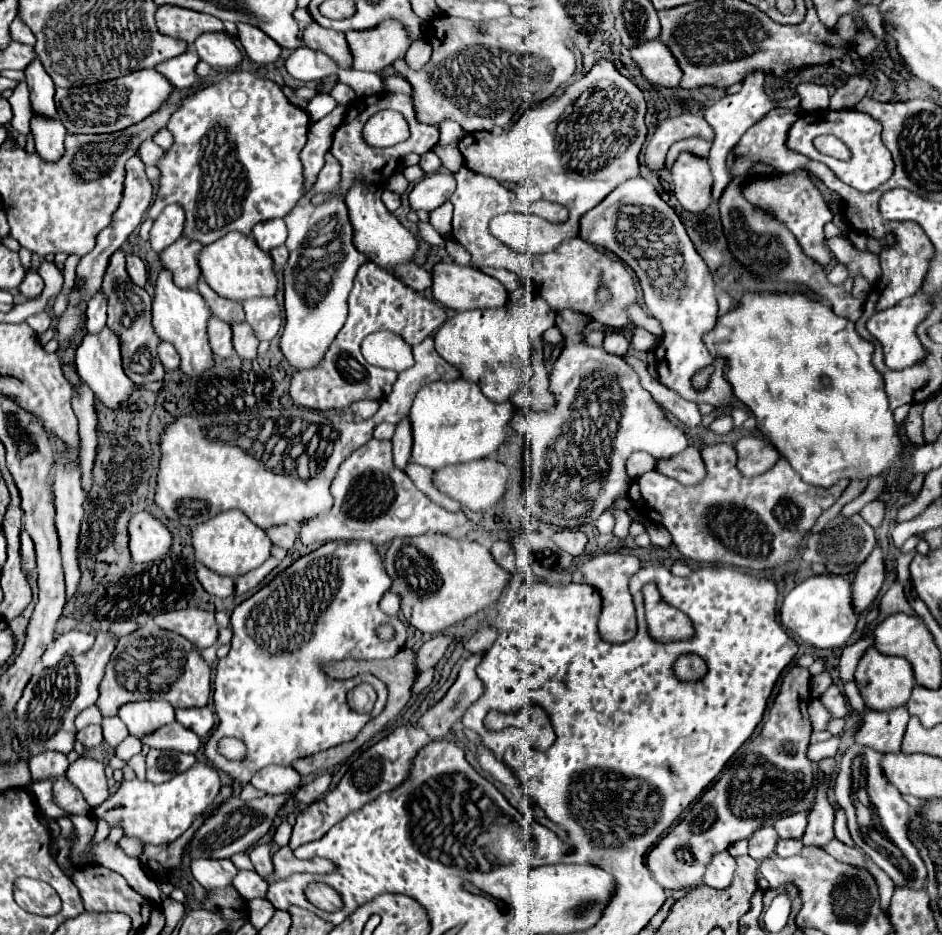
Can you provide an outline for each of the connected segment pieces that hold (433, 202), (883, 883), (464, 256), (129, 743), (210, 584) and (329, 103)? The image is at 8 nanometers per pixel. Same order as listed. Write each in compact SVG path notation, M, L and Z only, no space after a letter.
M432 174L422 178L410 192L410 208L432 212L450 200L456 188L452 174Z
M866 858L866 866L868 866L870 874L874 874L874 878L876 878L876 882L878 882L878 890L880 890L880 908L888 914L890 898L892 898L892 894L894 894L894 882L892 882L870 858Z
M448 238L448 240L446 240L446 250L448 250L448 254L454 258L454 262L456 262L456 264L472 266L468 250L466 250L462 244L458 244L454 238Z
M126 736L122 744L116 748L116 756L122 760L130 760L134 754L140 754L140 750L142 750L142 742L134 736Z
M196 564L196 570L198 570L196 572L198 574L198 580L206 588L208 594L218 596L218 598L226 598L226 596L232 596L234 594L234 578L220 576L220 574L208 570L202 564Z
M316 94L310 102L308 102L308 106L306 106L306 112L308 112L308 116L316 122L316 120L320 120L322 116L326 116L330 110L334 110L336 108L336 100L330 96L330 94Z

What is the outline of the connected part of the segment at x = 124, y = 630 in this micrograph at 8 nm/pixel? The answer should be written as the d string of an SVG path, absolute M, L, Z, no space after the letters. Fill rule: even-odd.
M122 620L122 622L113 622L109 628L109 632L112 635L121 638L122 636L131 634L138 628L135 622L130 622L130 620Z

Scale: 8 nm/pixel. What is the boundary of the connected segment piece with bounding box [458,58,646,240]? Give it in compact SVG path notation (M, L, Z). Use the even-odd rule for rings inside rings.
M600 58L582 78L566 86L564 92L554 100L546 100L526 110L520 120L510 126L510 130L498 136L492 132L468 132L458 142L458 148L472 172L492 176L500 182L538 184L544 200L564 204L570 212L568 220L562 224L566 240L578 236L578 220L582 218L582 214L600 204L618 184L640 174L638 154L646 140L644 114L646 100L642 90L632 80L622 76L614 62Z

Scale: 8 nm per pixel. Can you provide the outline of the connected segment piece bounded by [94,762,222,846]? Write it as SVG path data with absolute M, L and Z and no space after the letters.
M196 762L190 770L174 776L170 782L164 784L152 784L138 778L130 782L120 782L118 790L106 802L94 808L94 818L106 820L110 828L120 826L126 836L138 838L142 844L170 844L178 836L182 836L202 812L214 806L220 788L222 782L218 772L204 762Z

